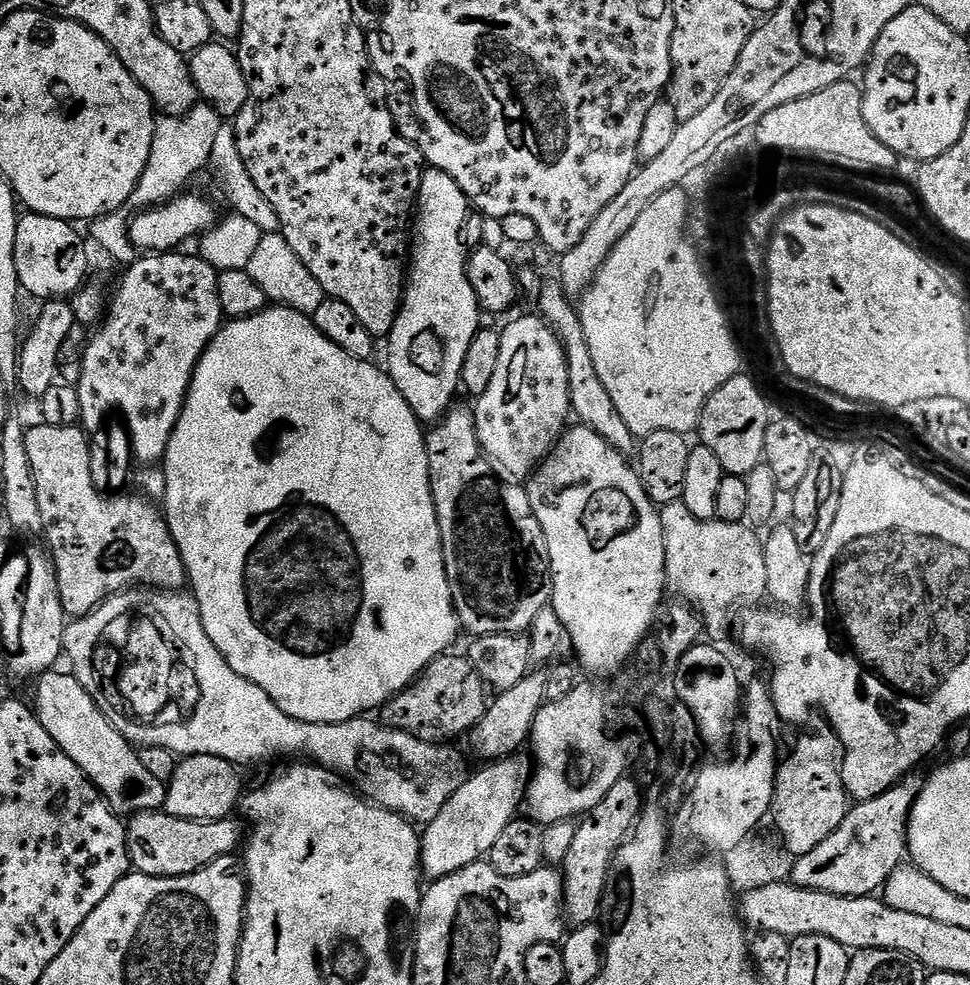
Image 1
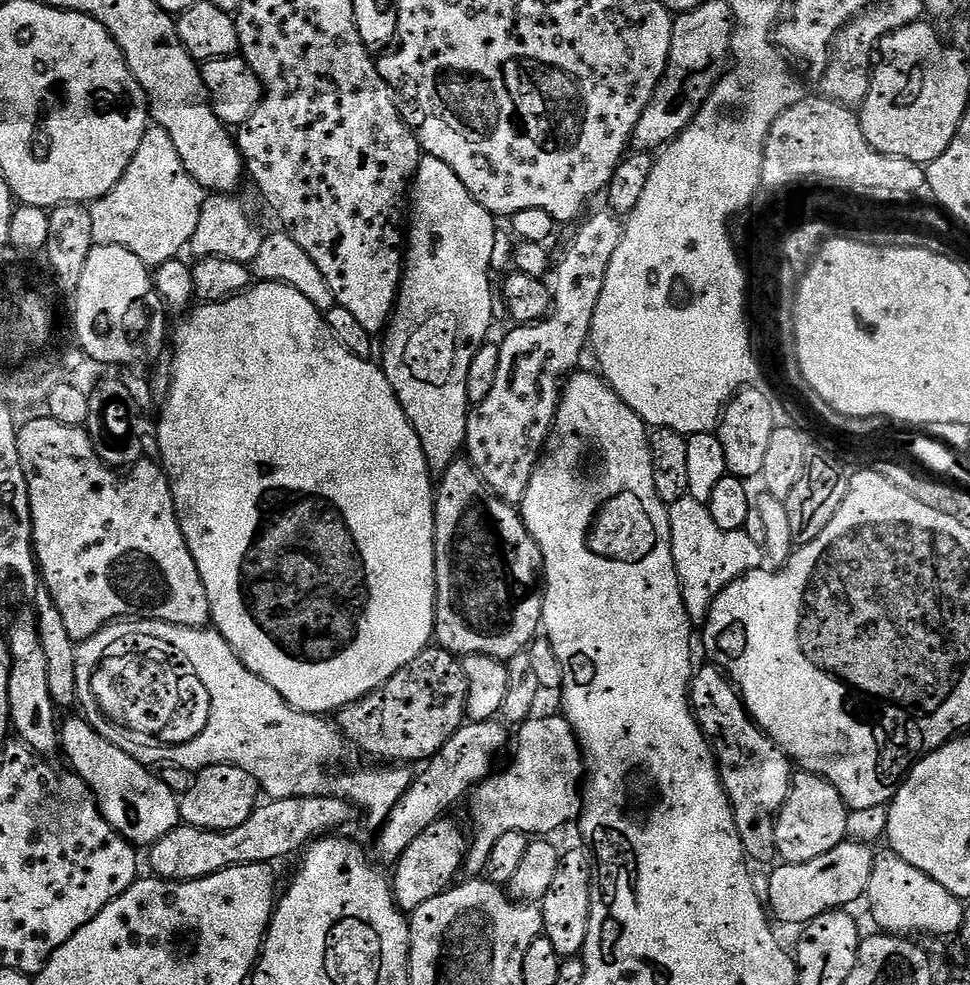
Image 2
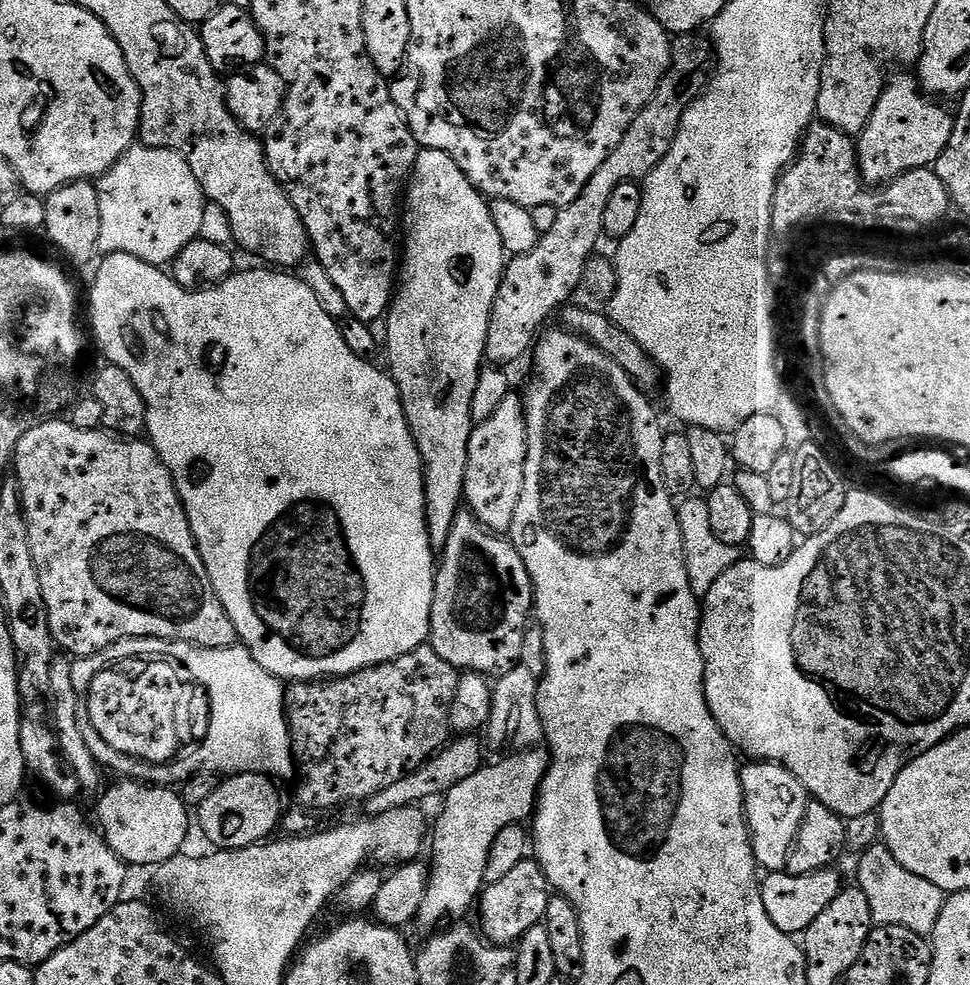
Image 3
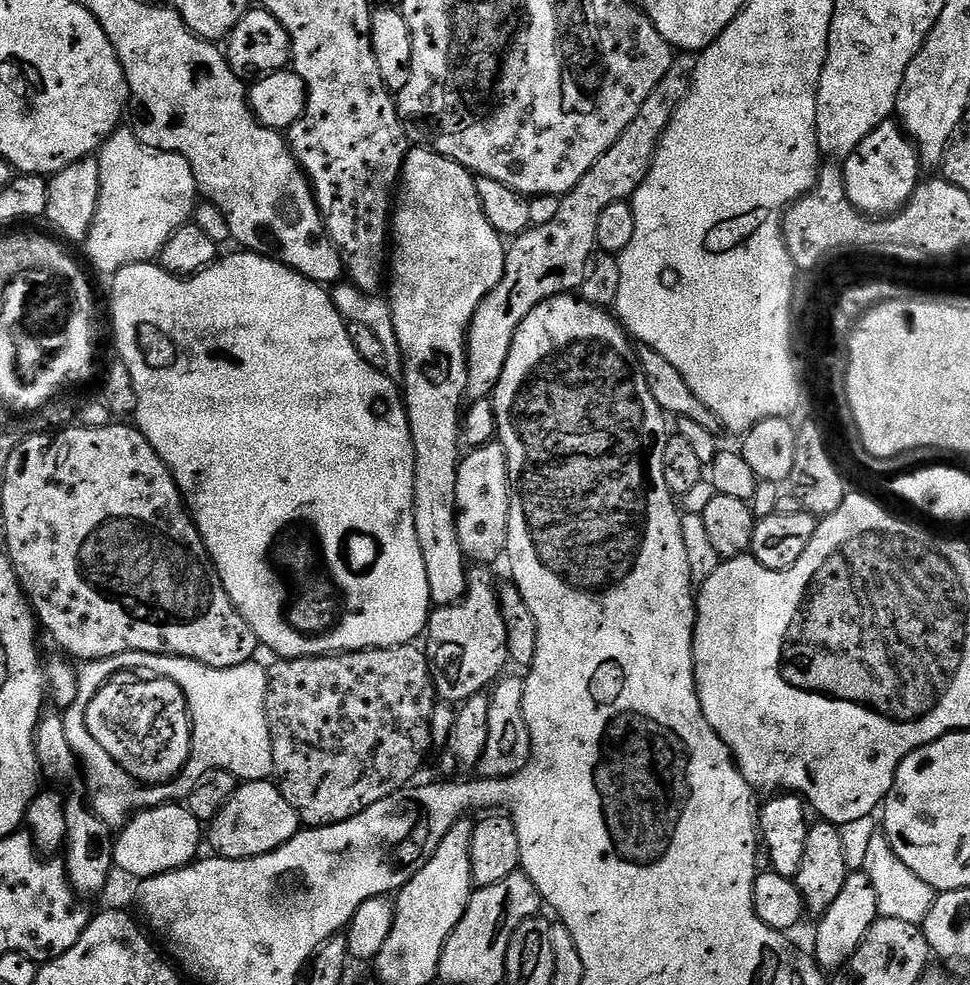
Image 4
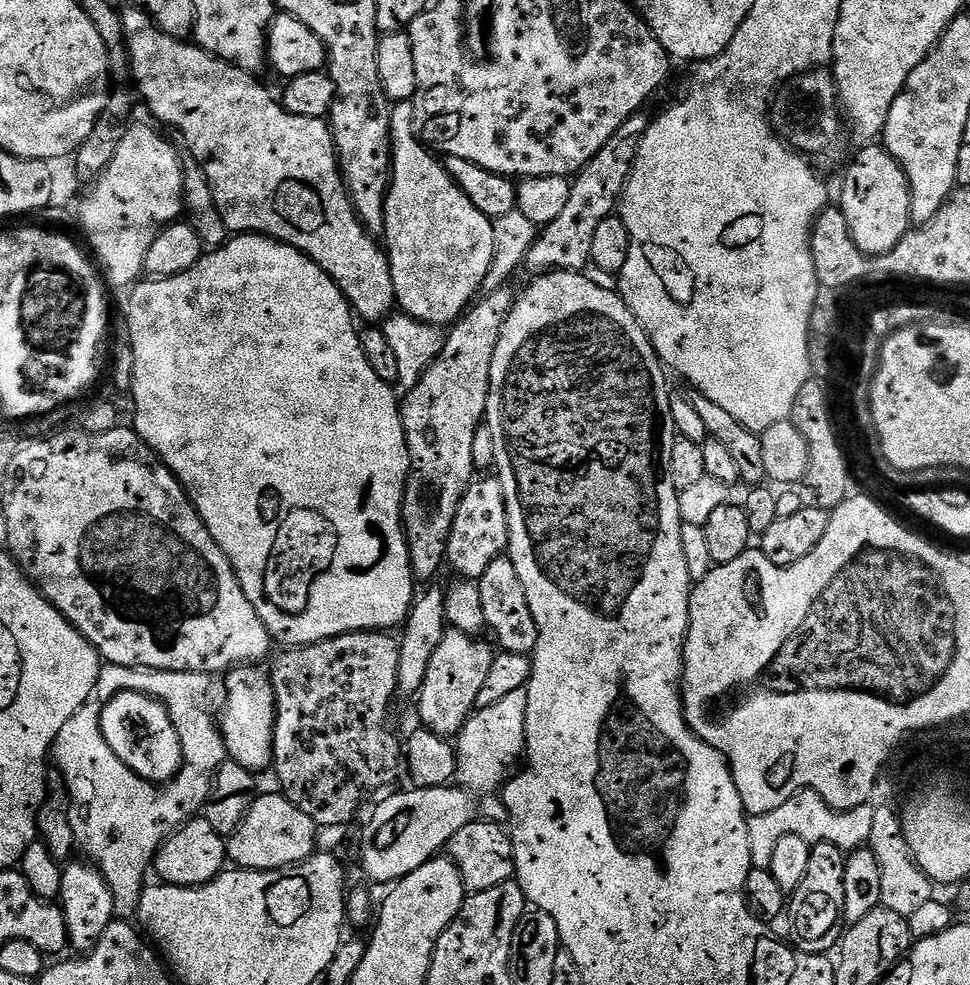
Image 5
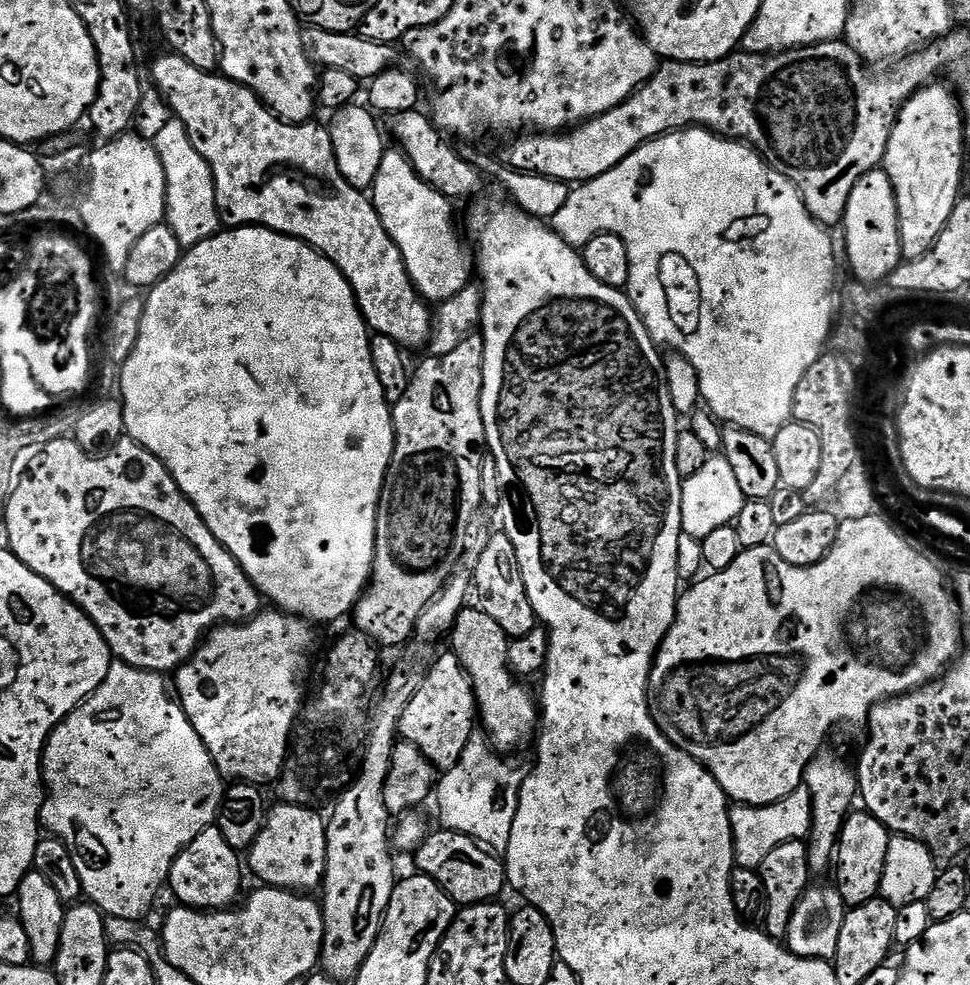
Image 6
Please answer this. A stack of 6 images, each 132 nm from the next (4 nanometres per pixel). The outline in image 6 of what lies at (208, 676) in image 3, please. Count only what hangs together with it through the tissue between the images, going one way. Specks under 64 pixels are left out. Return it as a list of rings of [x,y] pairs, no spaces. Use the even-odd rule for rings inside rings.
[[[113,662],[102,686],[94,690],[92,696],[87,696],[70,715],[61,722],[59,726],[48,736],[44,743],[44,759],[42,761],[42,783],[46,789],[44,805],[40,811],[40,819],[43,827],[51,835],[57,836],[60,841],[72,849],[74,866],[80,875],[80,886],[83,895],[91,903],[95,904],[105,917],[126,918],[127,920],[145,919],[144,915],[152,908],[152,903],[156,900],[156,895],[168,883],[168,875],[182,850],[202,834],[202,830],[213,827],[216,823],[216,816],[220,812],[220,803],[224,801],[226,791],[225,777],[220,775],[218,766],[206,750],[202,738],[198,738],[198,730],[186,718],[184,708],[179,699],[174,698],[163,675],[159,672],[147,672],[141,668],[135,668],[129,664]]]

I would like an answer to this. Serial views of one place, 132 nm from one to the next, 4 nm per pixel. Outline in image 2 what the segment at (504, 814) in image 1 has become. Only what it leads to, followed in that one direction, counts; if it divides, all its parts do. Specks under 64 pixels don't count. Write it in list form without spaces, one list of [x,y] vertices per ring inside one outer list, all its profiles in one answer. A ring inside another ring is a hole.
[[[445,818],[427,827],[414,840],[413,845],[406,848],[403,858],[397,861],[390,883],[396,905],[402,912],[411,914],[418,906],[447,891],[453,885],[459,868],[461,871],[466,858],[468,838],[465,831],[463,834],[450,821],[451,819]]]

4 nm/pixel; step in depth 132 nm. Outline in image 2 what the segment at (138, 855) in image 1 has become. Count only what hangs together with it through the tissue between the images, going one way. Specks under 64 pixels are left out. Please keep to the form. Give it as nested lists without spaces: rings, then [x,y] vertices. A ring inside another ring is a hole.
[[[303,796],[302,798],[286,798],[285,800],[268,800],[257,807],[255,814],[242,826],[225,832],[206,832],[191,826],[175,828],[166,838],[151,845],[152,868],[161,880],[201,880],[210,874],[220,872],[224,868],[233,868],[243,864],[272,864],[283,856],[292,856],[308,847],[314,840],[335,833],[336,828],[348,824],[352,820],[353,805],[342,798],[332,796]]]

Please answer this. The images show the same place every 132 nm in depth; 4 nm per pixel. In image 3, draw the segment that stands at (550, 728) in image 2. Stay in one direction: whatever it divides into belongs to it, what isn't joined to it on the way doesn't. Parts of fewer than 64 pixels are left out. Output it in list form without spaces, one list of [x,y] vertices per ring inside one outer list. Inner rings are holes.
[[[540,746],[505,755],[497,759],[500,760],[497,764],[485,763],[474,774],[470,774],[466,782],[458,782],[458,786],[454,786],[454,790],[443,797],[444,809],[436,820],[436,829],[430,832],[432,862],[428,889],[415,919],[417,925],[436,930],[453,918],[467,917],[464,915],[468,907],[477,903],[485,887],[486,858],[490,858],[490,846],[494,846],[494,838],[498,838],[506,826],[524,824],[533,819],[549,759],[549,753]]]

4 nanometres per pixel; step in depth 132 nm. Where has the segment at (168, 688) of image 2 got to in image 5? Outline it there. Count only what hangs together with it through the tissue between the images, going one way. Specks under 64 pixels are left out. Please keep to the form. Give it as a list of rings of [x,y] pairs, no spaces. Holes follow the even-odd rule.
[[[124,691],[107,701],[100,715],[103,737],[118,758],[143,780],[164,784],[180,771],[183,764],[181,740],[165,706],[152,696]]]

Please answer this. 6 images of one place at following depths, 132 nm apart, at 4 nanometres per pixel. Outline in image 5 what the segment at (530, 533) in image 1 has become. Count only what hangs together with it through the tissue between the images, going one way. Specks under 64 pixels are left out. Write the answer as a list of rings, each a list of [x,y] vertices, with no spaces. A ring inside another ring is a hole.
[[[445,631],[442,642],[438,642],[438,650],[434,650],[434,658],[430,658],[426,678],[418,693],[420,701],[416,708],[420,711],[419,723],[423,727],[445,738],[455,737],[463,730],[476,708],[478,690],[482,690],[486,674],[490,674],[494,648],[489,644],[484,638],[468,636],[464,632]]]

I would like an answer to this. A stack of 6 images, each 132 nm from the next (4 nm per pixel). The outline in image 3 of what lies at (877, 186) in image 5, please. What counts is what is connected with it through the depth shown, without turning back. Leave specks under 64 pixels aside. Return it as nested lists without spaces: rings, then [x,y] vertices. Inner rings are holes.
[[[900,70],[892,74],[897,76],[887,77],[878,106],[874,106],[870,122],[866,122],[858,137],[856,159],[865,185],[891,184],[910,170],[933,167],[950,142],[953,113],[921,91],[919,79],[908,72],[911,71]]]

